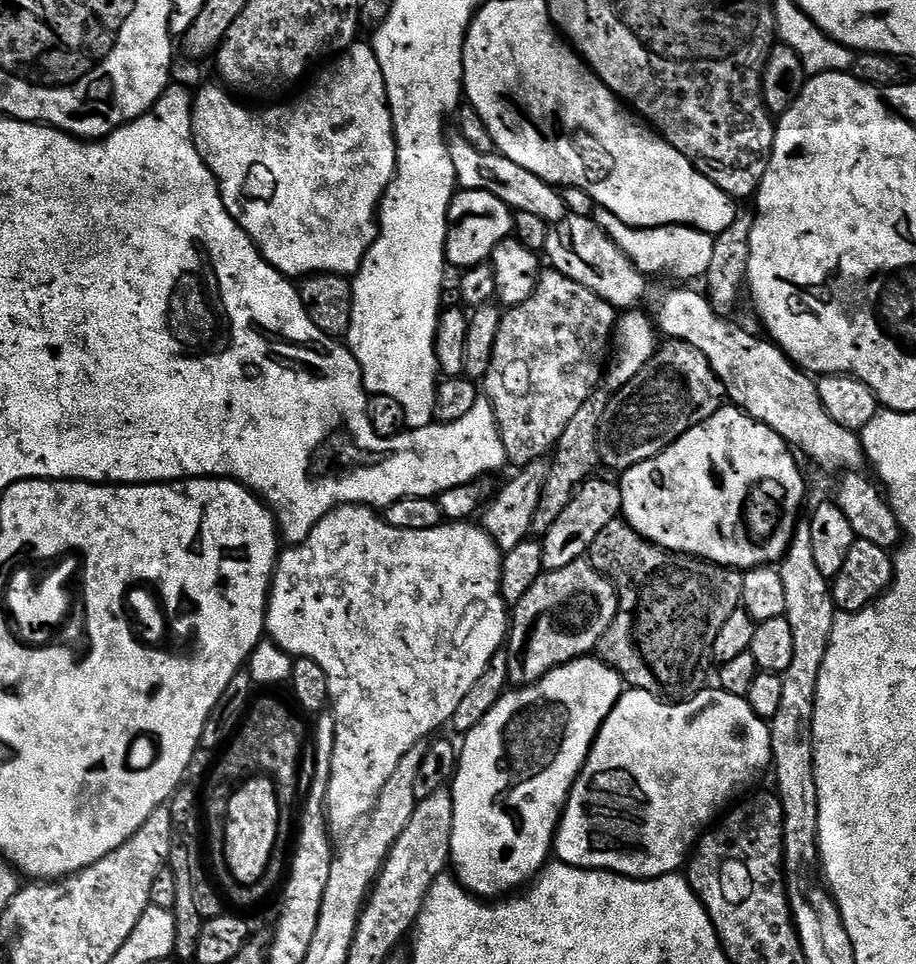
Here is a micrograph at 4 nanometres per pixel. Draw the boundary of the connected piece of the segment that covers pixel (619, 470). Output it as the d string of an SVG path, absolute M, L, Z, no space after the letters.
M668 340L665 345L665 348L664 345L657 347L655 354L650 358L650 362L642 370L638 370L638 374L634 374L634 378L630 378L630 382L619 385L619 387L611 393L606 410L600 419L600 429L598 430L598 454L600 455L600 464L603 465L603 467L613 468L616 474L622 474L628 468L638 466L647 460L653 460L659 452L665 452L675 440L682 438L682 434L686 434L694 426L706 422L706 418L713 416L725 403L726 397L724 395L722 382L714 374L710 362L706 362L706 354L702 354L702 350L694 350L689 344L681 340Z

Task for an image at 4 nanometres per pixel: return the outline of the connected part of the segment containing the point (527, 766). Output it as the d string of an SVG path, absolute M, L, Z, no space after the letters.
M571 660L530 686L505 691L494 710L466 733L464 745L461 743L458 748L456 774L450 785L454 802L450 864L453 869L456 867L454 875L466 891L477 898L512 894L531 884L544 871L554 852L556 827L568 795L580 777L604 719L620 701L621 691L620 676L602 660Z

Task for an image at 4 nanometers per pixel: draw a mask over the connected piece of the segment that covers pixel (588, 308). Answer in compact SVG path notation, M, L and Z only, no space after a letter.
M555 270L541 271L538 286L530 298L522 306L509 308L501 315L498 342L494 342L494 358L482 381L482 392L492 404L509 465L523 466L545 459L555 449L562 430L566 430L582 402L601 387L617 319L617 309L610 302Z

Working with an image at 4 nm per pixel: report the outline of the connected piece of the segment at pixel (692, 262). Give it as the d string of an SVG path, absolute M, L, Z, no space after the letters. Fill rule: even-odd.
M599 209L595 213L596 224L602 229L605 235L609 236L616 247L620 248L628 257L628 261L644 273L645 277L653 278L659 272L669 272L677 276L677 281L692 282L699 281L710 270L710 261L714 255L714 237L696 228L687 228L685 224L671 224L661 228L635 228L622 218L610 214L610 210Z

